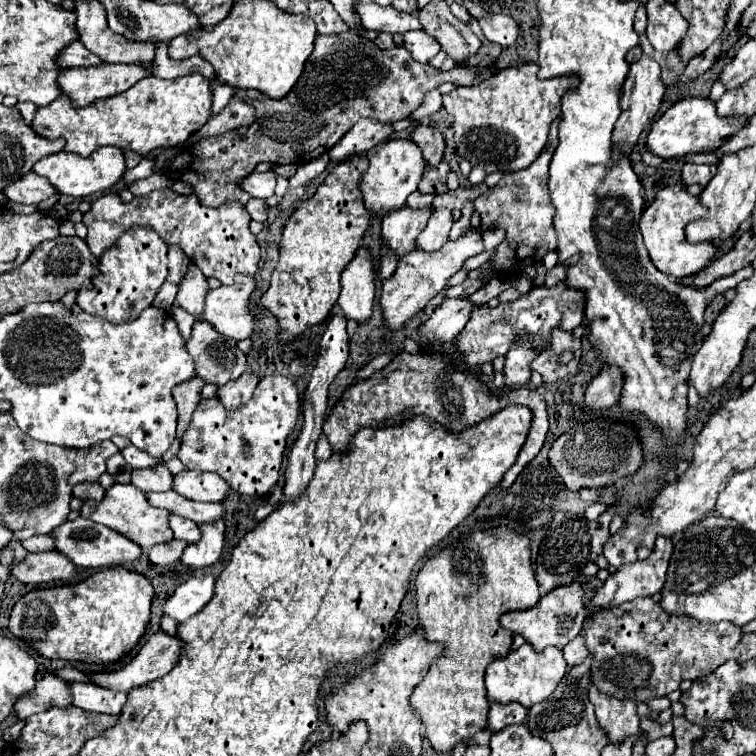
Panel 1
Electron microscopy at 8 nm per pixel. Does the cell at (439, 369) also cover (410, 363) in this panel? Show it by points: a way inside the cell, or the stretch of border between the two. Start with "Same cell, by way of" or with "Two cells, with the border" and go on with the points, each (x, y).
Same cell, by way of (425, 364)

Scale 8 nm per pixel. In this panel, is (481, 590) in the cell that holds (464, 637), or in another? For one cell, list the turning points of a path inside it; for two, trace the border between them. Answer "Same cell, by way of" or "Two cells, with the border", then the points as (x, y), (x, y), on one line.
Same cell, by way of (474, 605)

